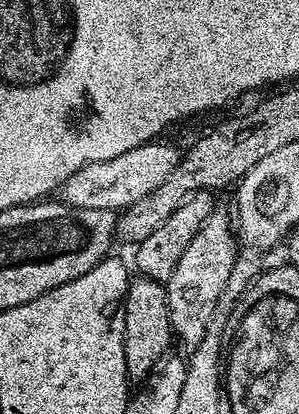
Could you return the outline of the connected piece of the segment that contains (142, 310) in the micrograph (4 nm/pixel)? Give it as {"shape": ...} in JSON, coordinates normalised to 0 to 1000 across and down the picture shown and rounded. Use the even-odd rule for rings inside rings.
{"shape":[[[458,669],[418,696],[418,783],[411,785],[411,862],[425,872],[425,901],[435,918],[482,920],[495,915],[512,884],[552,865],[569,845],[565,826],[582,826],[585,812],[565,739],[559,737],[555,686],[535,674]]]}

